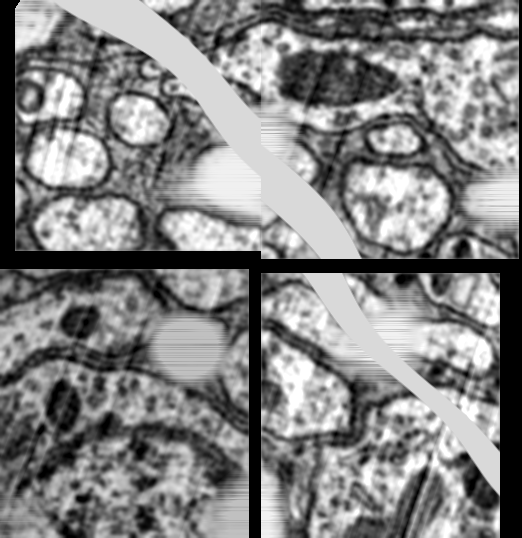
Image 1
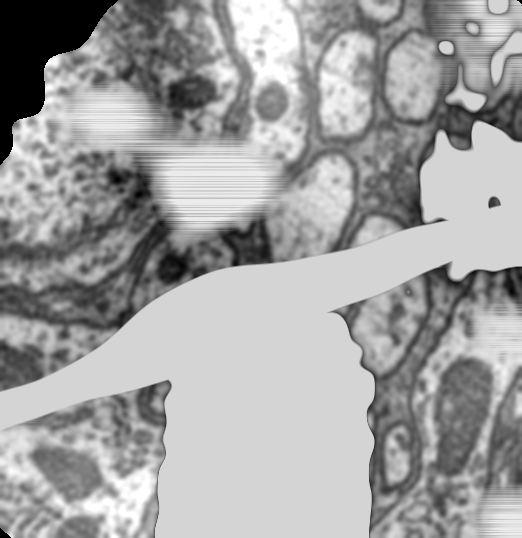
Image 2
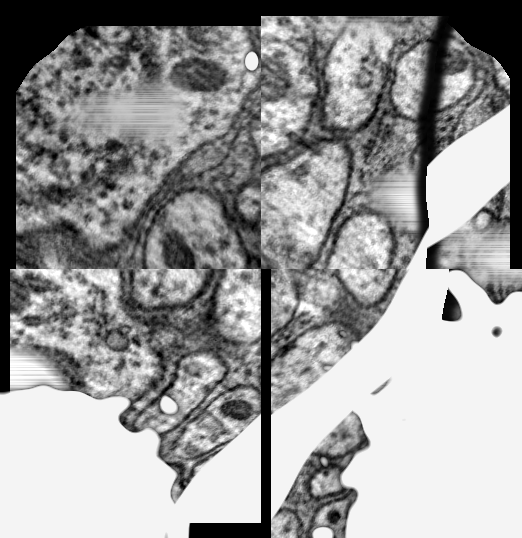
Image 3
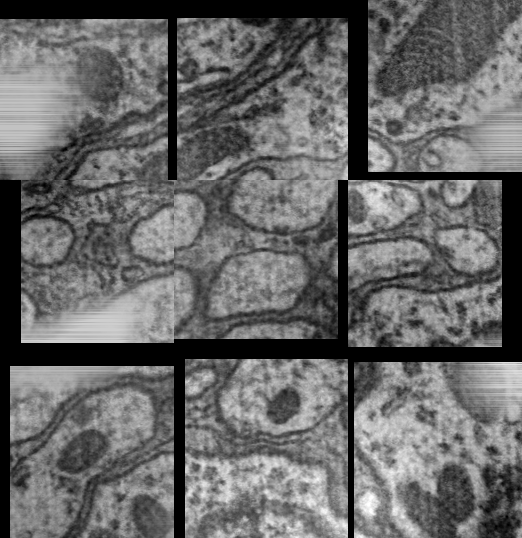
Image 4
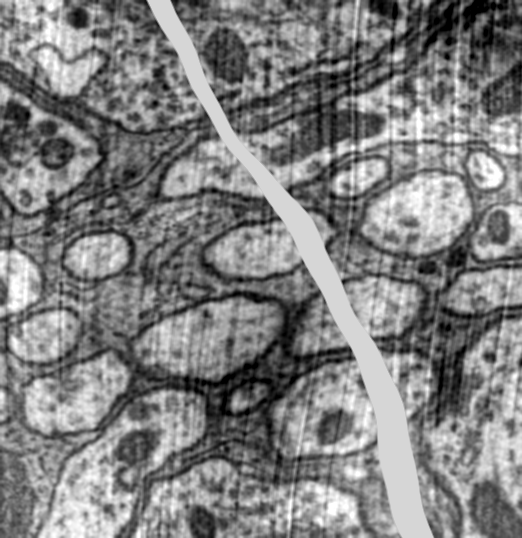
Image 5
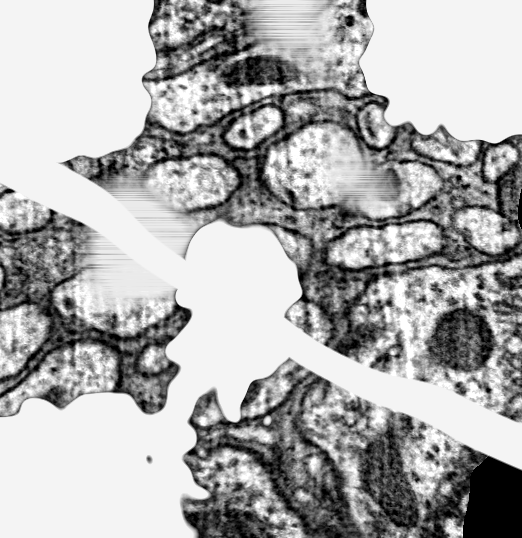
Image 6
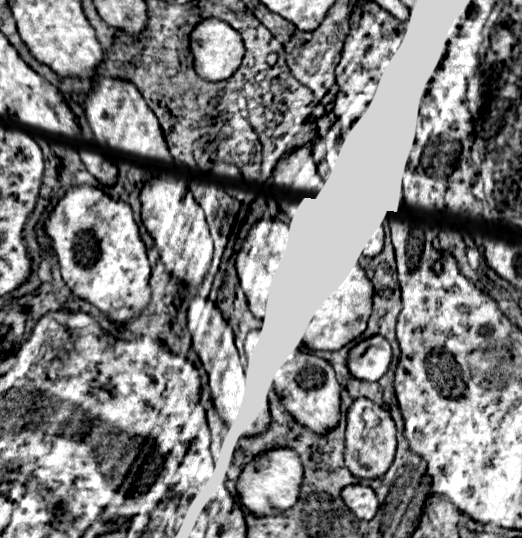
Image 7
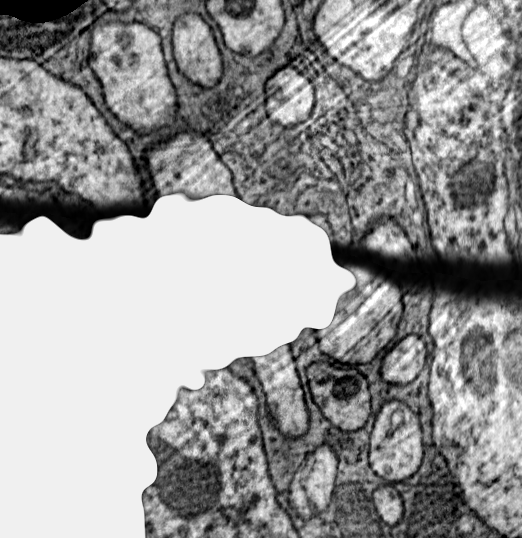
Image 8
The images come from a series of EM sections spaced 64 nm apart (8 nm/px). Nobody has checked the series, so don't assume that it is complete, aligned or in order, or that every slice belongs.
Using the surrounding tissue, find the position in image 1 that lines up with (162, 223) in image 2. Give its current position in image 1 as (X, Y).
(215, 410)

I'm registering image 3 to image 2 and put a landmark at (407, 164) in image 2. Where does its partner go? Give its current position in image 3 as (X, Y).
(398, 157)

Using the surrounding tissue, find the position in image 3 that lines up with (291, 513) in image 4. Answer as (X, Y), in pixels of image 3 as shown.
(89, 172)

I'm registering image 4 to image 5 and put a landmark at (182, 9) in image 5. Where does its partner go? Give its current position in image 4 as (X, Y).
(50, 38)

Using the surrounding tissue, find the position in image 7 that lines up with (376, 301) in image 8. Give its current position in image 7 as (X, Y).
(352, 292)

